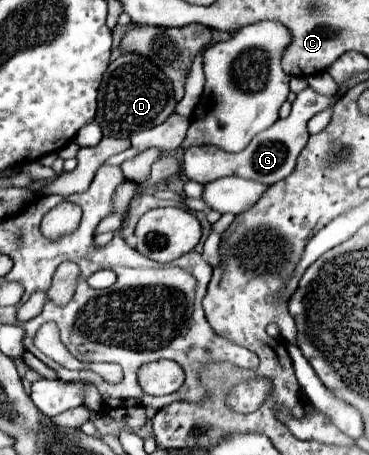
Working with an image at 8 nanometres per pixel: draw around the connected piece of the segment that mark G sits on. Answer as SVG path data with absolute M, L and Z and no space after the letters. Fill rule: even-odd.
M304 88L296 100L292 102L292 112L288 118L280 118L278 122L274 122L268 130L260 132L242 152L224 152L218 150L218 146L190 146L184 150L184 158L182 158L182 172L186 174L188 180L200 182L200 184L208 184L212 180L224 178L224 176L240 176L246 180L254 180L260 184L276 184L280 180L284 180L286 176L290 176L294 172L296 166L296 158L302 152L302 148L308 142L308 120L322 112L324 108L328 108L332 102L336 102L340 98L340 92L336 92L334 96L322 96L316 94L312 88ZM194 176L202 176L202 178L194 178Z

